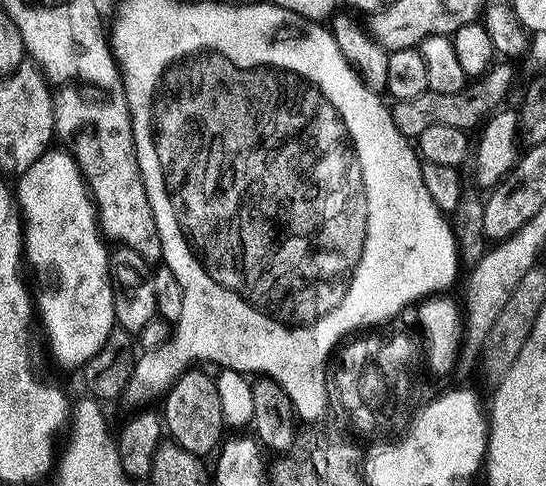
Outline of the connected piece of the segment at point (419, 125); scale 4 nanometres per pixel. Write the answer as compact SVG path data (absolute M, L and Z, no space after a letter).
M507 60L496 61L483 77L474 79L456 94L428 92L408 102L392 105L391 115L397 128L409 140L418 140L421 132L425 132L425 128L433 128L433 124L446 124L448 128L461 128L468 132L478 131L504 105L502 102L515 82L515 70L510 64Z

